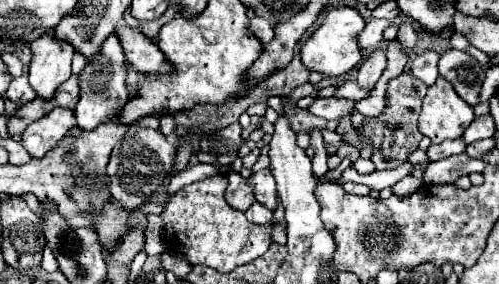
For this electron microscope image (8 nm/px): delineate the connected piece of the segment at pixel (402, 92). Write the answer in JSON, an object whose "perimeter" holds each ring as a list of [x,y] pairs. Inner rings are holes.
{"perimeter":[[[401,73],[397,79],[389,83],[387,97],[389,105],[377,119],[365,119],[363,131],[369,135],[373,143],[373,157],[375,169],[395,169],[407,161],[407,155],[419,147],[421,133],[417,129],[417,119],[421,113],[421,101],[427,93],[427,85],[415,79],[411,73]]]}

